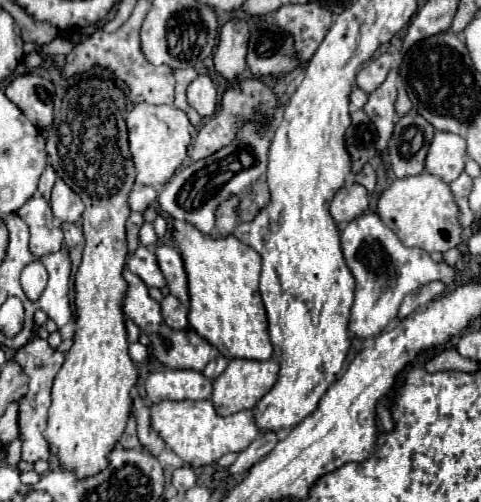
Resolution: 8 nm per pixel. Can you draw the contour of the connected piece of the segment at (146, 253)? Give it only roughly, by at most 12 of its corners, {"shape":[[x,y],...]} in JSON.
{"shape":[[149,247],[129,257],[127,267],[147,287],[165,287],[165,277]]}

